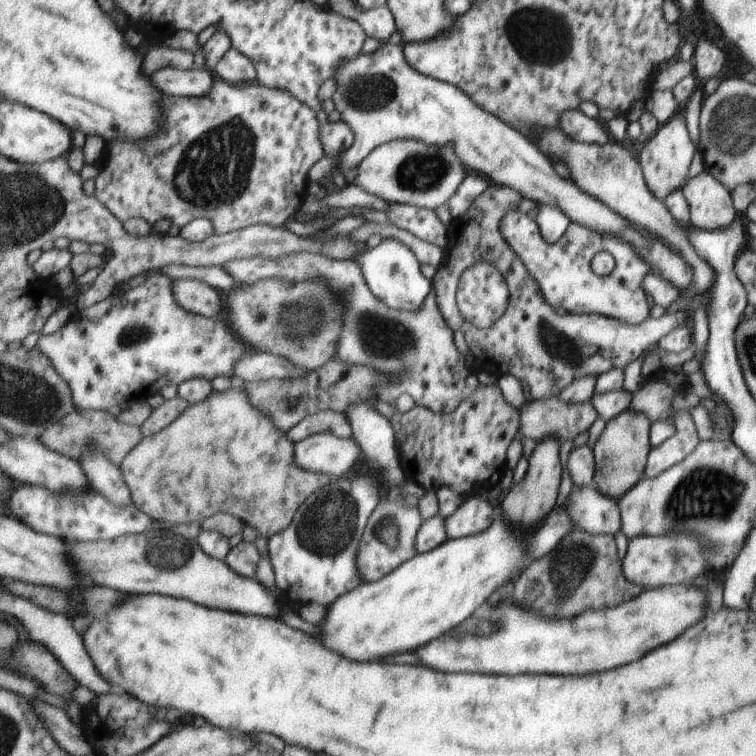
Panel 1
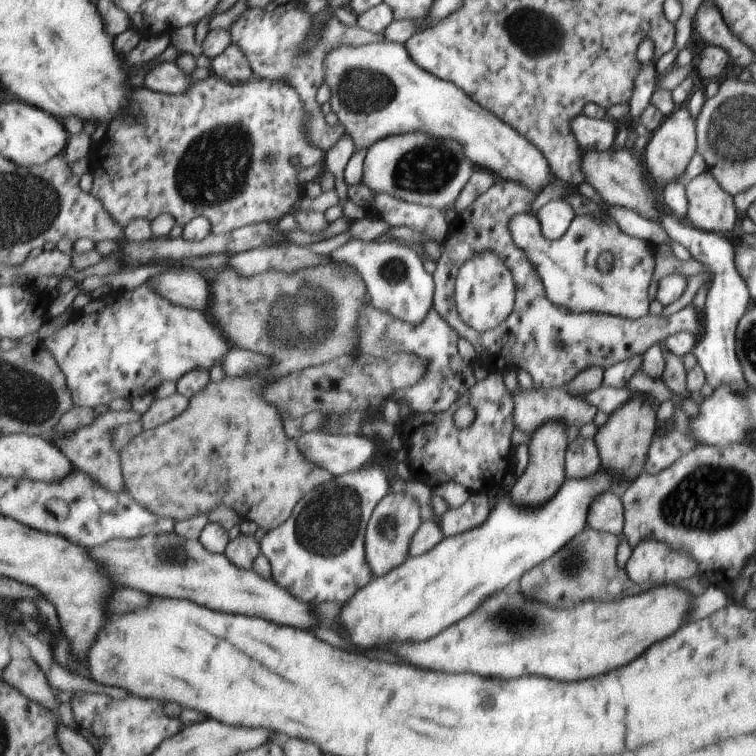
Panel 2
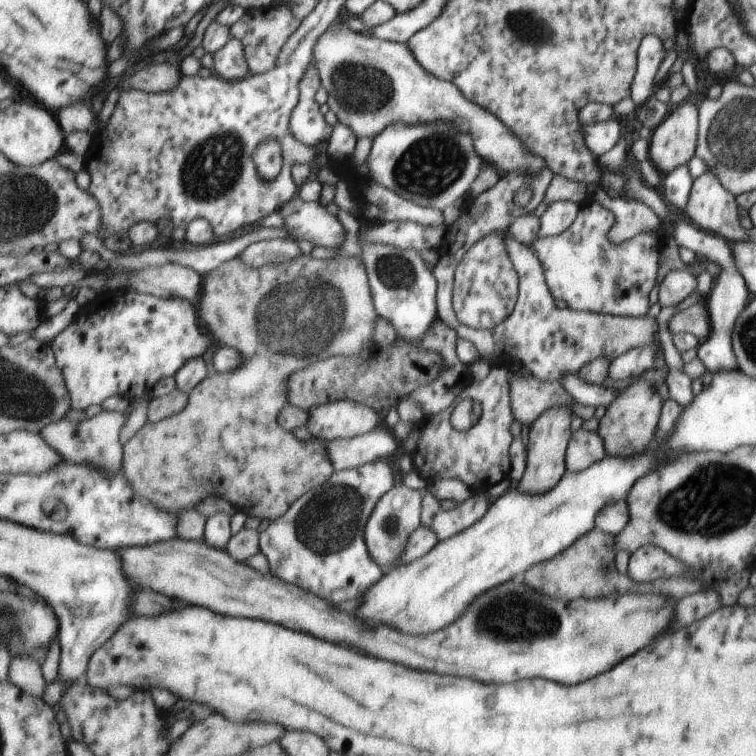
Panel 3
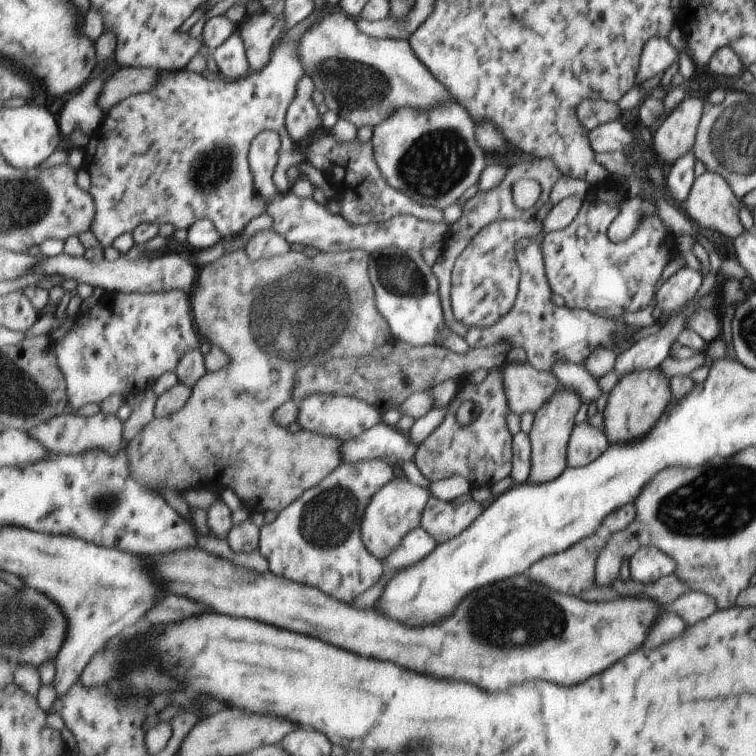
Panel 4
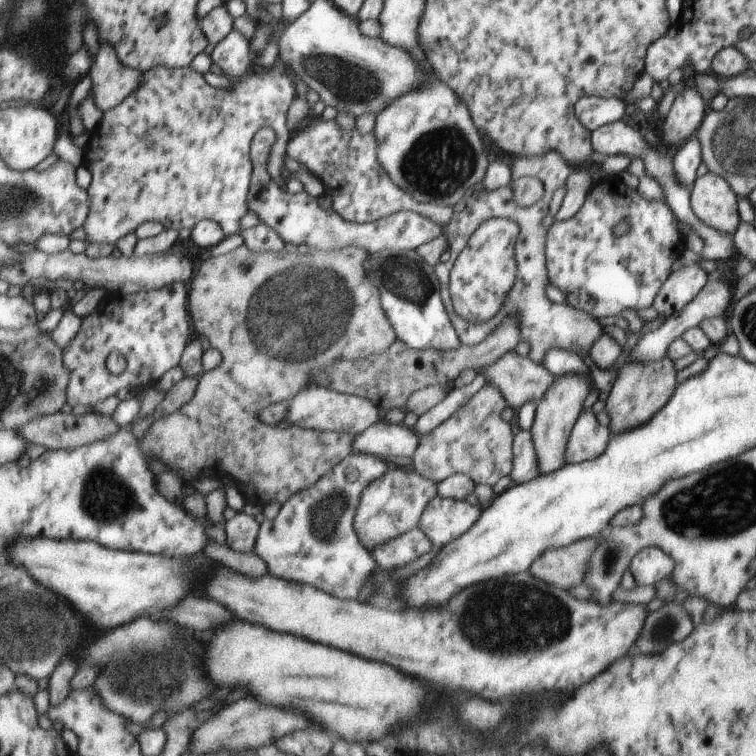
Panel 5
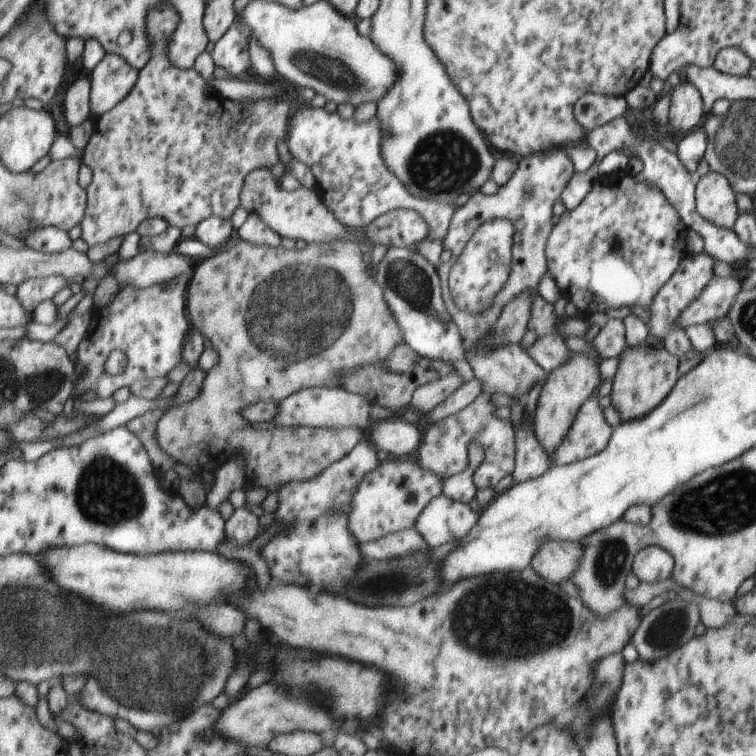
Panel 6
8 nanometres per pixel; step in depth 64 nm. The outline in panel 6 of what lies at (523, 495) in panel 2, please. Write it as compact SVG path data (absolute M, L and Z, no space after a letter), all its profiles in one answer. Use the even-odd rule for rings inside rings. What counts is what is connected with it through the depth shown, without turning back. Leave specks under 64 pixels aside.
M591 350L589 356L573 352L571 360L549 373L549 380L542 386L533 416L533 433L544 452L547 452L550 460L552 460L553 453L566 440L578 412L590 399L594 388L601 384L599 365L596 364L594 358L597 358L597 362L600 361L597 353L593 350Z

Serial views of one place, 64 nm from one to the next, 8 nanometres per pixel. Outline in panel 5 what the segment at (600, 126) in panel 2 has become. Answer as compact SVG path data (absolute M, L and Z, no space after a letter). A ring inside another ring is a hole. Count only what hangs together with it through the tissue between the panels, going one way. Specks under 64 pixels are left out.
M620 119L613 123L602 125L600 128L592 131L592 145L594 150L605 155L624 154L632 159L641 158L645 164L646 174L651 176L663 188L664 196L667 198L667 204L674 212L674 216L686 224L690 224L700 238L704 241L704 250L701 254L706 260L721 260L724 262L727 258L738 256L732 240L732 236L726 233L718 232L716 229L705 225L695 214L691 207L691 187L681 187L675 181L673 171L673 152L658 152L654 147L648 144L644 137L632 127L626 125L625 121Z

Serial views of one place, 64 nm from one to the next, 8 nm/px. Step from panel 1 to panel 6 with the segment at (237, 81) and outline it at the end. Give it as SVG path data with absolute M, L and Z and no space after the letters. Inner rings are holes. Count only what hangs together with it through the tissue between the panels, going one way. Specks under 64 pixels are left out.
M234 22L224 38L215 43L211 52L215 66L222 66L231 78L242 76L250 68L248 33L239 22Z

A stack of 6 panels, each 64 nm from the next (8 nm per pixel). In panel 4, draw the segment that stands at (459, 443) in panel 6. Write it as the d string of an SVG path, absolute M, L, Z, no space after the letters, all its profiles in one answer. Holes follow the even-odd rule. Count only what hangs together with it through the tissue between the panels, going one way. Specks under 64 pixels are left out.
M494 367L479 384L469 384L462 389L462 396L450 404L441 424L421 442L416 449L413 461L426 480L437 481L452 475L464 477L473 487L494 489L502 478L508 478L513 470L512 434L506 426L508 405L506 388L503 383L503 370ZM462 402L475 402L481 408L481 414L466 427L456 423L455 414Z

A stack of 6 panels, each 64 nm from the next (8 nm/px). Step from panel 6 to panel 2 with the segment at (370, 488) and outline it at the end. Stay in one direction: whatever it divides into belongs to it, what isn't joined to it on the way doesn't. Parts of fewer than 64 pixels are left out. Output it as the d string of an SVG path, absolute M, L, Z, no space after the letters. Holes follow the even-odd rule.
M405 490L399 493L386 493L385 498L377 504L365 528L365 556L368 558L374 578L388 575L393 568L400 567L410 558L413 536L419 530L422 521L420 502L413 496L408 495Z

